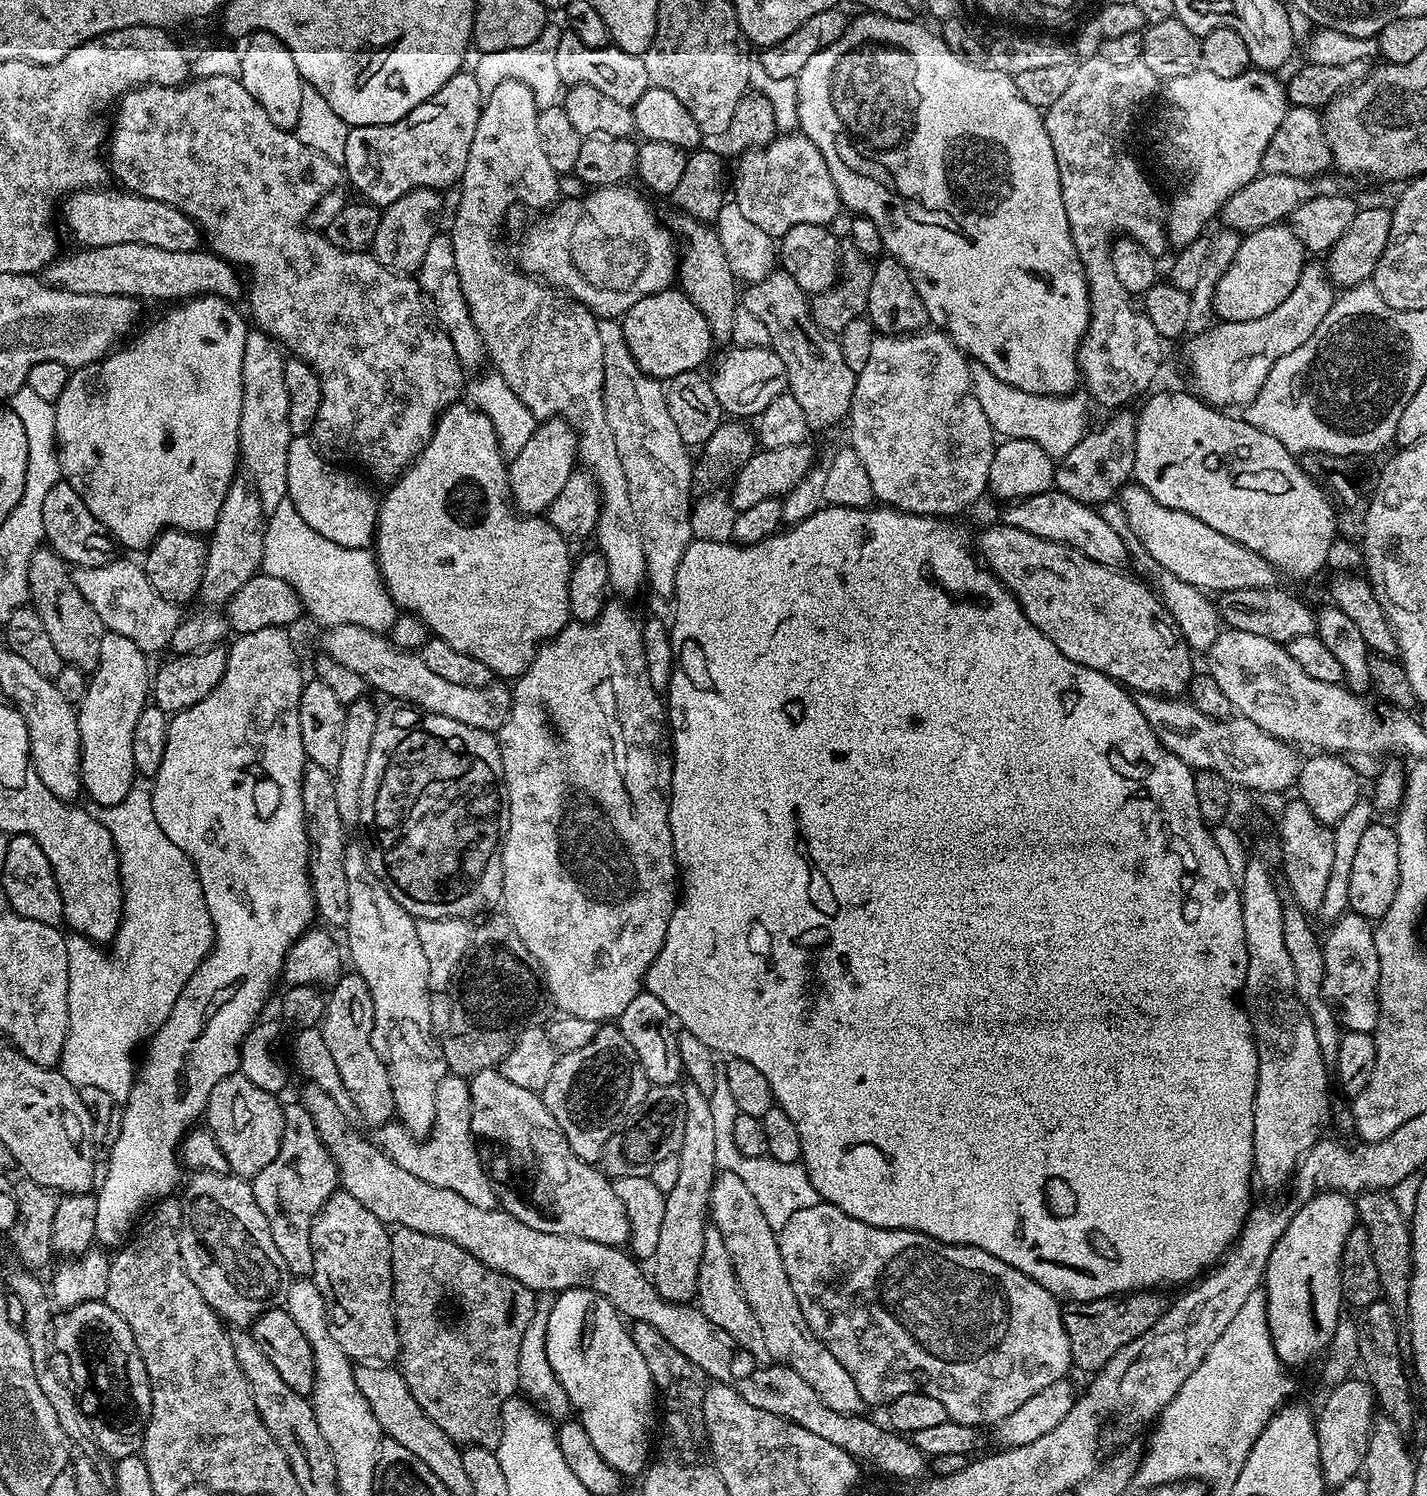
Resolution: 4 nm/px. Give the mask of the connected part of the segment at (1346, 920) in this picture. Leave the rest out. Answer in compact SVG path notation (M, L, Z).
M1347 911L1338 919L1331 921L1328 937L1323 937L1324 946L1324 998L1336 1009L1340 1023L1347 1031L1375 1033L1380 1017L1380 975L1378 974L1378 950L1374 950L1374 924L1366 916Z

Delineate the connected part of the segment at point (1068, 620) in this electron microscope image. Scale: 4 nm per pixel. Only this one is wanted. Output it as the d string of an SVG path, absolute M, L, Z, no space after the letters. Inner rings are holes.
M997 522L997 524L992 524L989 528L981 530L980 540L978 536L978 552L988 571L994 573L1012 591L1012 595L1016 597L1016 600L1022 606L1026 618L1030 618L1033 626L1038 630L1042 630L1042 634L1046 634L1046 638L1050 638L1050 642L1054 642L1054 646L1058 646L1058 650L1062 650L1062 654L1066 654L1066 658L1070 658L1070 662L1090 666L1090 670L1098 670L1102 674L1106 674L1111 680L1124 685L1125 688L1136 694L1155 693L1163 697L1180 698L1187 693L1188 683L1192 681L1194 675L1194 669L1192 669L1194 652L1188 647L1183 634L1177 628L1175 621L1172 620L1171 614L1164 608L1160 597L1145 581L1144 585L1142 581L1127 576L1124 570L1102 566L1098 562L1094 562L1094 558L1086 558L1086 554L1082 554L1062 542L1050 542L1046 538L1038 538L1038 534L1026 534L1026 530L1018 530L1014 526L1003 522Z

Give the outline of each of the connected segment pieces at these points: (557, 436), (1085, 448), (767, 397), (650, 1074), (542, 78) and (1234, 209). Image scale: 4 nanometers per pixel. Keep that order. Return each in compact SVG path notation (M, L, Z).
M557 418L537 423L534 434L530 434L526 446L522 446L522 450L518 450L518 454L511 457L508 464L508 485L512 491L512 503L517 512L526 516L540 516L547 513L554 498L558 498L562 486L566 486L566 478L570 478L570 474L577 467L576 441L576 431L565 420Z
M1116 410L1109 416L1112 417L1105 422L1104 428L1088 430L1065 457L1056 460L1055 491L1070 494L1070 498L1083 504L1103 506L1115 501L1120 489L1133 479L1136 453L1133 445L1129 441L1127 444L1120 432L1135 433L1136 416L1128 410Z
M732 346L725 352L728 353L716 364L716 373L711 373L710 376L714 398L718 398L721 413L728 415L729 412L732 415L729 417L732 418L759 417L760 412L766 410L766 406L770 406L770 402L774 402L774 398L778 398L778 394L782 394L788 387L788 375L786 374L786 366L782 366L782 358L778 358L778 354L773 352L771 347L737 348Z
M641 990L637 996L630 998L630 1006L622 1010L622 1014L618 1017L618 1026L626 1042L630 1042L634 1054L638 1054L638 1062L642 1062L642 1070L649 1085L670 1086L681 1083L685 1073L682 1058L679 1057L678 1028L670 1010L662 1006L659 998L654 998L654 994L646 990Z
M549 22L543 28L542 34L528 46L518 47L513 50L500 50L481 53L476 59L476 66L472 68L479 89L487 96L492 93L495 86L504 81L516 80L526 83L535 94L535 104L539 109L555 107L562 94L562 85L558 78L558 66L555 63L555 55L559 39L563 32L561 25Z
M1264 172L1255 176L1250 183L1242 186L1228 201L1222 209L1222 220L1229 229L1239 234L1247 234L1265 228L1271 224L1287 221L1302 206L1302 202L1310 202L1310 198L1319 196L1339 196L1341 177L1336 174L1321 174L1319 176L1303 176L1294 178L1290 174L1270 174Z

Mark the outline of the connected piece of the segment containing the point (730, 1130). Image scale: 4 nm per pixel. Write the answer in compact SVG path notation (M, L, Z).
M720 1070L717 1074L717 1086L712 1096L708 1097L710 1111L714 1117L714 1158L720 1172L733 1172L754 1194L754 1202L762 1206L762 1214L766 1214L766 1222L779 1229L786 1226L790 1214L798 1214L798 1210L806 1210L810 1206L821 1203L820 1195L814 1190L808 1172L803 1163L787 1164L778 1162L773 1156L759 1156L746 1158L738 1154L738 1146L734 1146L734 1118L737 1111L734 1106L734 1097L730 1085L726 1082L726 1074Z

